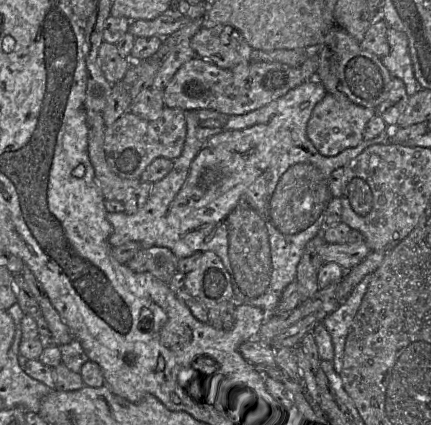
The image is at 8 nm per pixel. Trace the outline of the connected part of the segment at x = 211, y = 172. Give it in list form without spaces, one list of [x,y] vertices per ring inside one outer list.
[[[309,79],[294,88],[290,89],[281,97],[272,100],[268,104],[240,115],[231,115],[221,128],[203,128],[199,124],[196,112],[185,112],[187,132],[183,150],[179,157],[173,160],[171,171],[161,180],[152,183],[149,197],[144,206],[135,214],[128,214],[125,211],[119,213],[107,212],[107,220],[111,225],[109,243],[112,247],[118,247],[126,242],[137,242],[141,248],[152,246],[166,247],[170,249],[178,259],[187,258],[197,252],[214,252],[223,262],[228,271],[232,289],[234,291],[233,301],[236,304],[247,304],[258,307],[267,315],[272,316],[279,303],[283,290],[296,279],[297,265],[302,257],[307,243],[318,234],[322,233],[324,227],[324,217],[333,197],[329,189],[331,173],[341,167],[345,167],[352,159],[357,157],[366,148],[374,144],[391,144],[388,134],[382,134],[371,140],[362,140],[356,147],[343,150],[336,156],[326,157],[321,155],[313,146],[306,135],[306,125],[311,116],[314,106],[323,99],[326,90],[316,79]]]

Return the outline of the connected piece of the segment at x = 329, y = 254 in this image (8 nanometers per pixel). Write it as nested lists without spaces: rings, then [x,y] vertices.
[[[365,241],[359,243],[329,244],[320,248],[320,257],[324,263],[336,263],[345,271],[357,266],[370,253],[371,249]]]

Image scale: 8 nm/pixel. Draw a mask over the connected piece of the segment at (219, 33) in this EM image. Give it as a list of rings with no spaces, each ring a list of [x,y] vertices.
[[[229,25],[201,27],[189,40],[196,56],[218,67],[232,69],[251,61],[251,46],[241,33]]]

